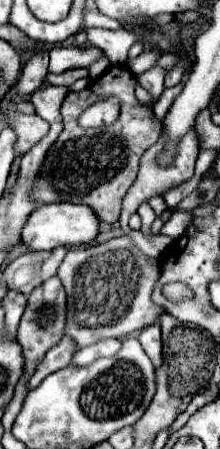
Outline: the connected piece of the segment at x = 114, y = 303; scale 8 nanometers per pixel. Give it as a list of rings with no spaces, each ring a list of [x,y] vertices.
[[[127,236],[113,238],[103,244],[95,246],[75,246],[67,252],[65,260],[59,266],[57,276],[63,282],[63,288],[67,292],[67,328],[65,334],[71,336],[79,348],[85,348],[89,344],[95,344],[97,340],[105,338],[123,338],[131,332],[143,330],[151,324],[155,324],[165,310],[157,304],[153,304],[151,294],[153,286],[161,276],[161,260],[151,262],[147,254],[143,254]]]

